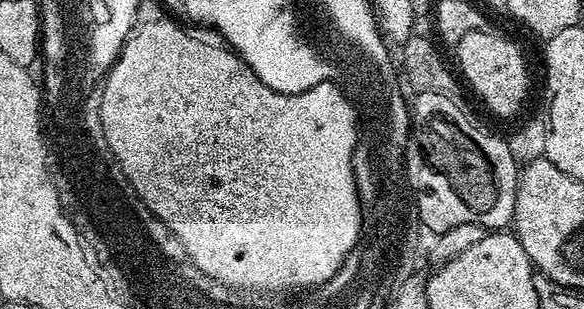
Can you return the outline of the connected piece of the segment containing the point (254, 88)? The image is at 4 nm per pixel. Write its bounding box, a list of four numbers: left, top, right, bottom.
[102,19,363,287]

